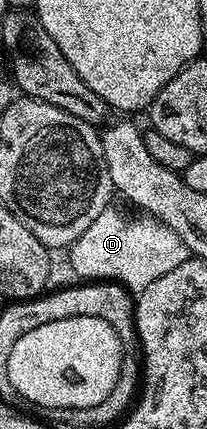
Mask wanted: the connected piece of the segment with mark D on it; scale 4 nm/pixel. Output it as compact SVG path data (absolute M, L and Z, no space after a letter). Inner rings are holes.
M109 207L99 213L90 227L69 246L70 265L86 281L121 283L132 293L145 290L155 279L188 260L188 248L178 235L155 217L126 217ZM137 217L137 218L136 218Z

